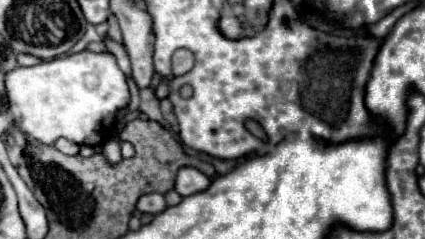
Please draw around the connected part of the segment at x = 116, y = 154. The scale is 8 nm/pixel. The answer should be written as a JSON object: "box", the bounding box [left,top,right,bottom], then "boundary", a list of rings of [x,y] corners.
{"box":[102,141,122,163],"boundary":[[[106,141],[106,145],[104,145],[104,151],[102,151],[106,157],[108,157],[108,161],[112,161],[112,163],[118,163],[120,159],[122,159],[122,155],[120,155],[120,147],[118,147],[118,143],[116,141]]]}

